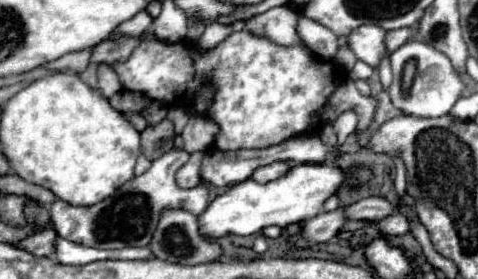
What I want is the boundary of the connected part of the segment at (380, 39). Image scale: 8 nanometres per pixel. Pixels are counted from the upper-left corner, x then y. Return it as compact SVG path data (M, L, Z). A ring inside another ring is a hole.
M362 25L360 29L354 29L346 37L346 43L350 45L356 59L360 59L372 67L378 67L380 59L388 57L388 49L384 45L384 35L386 35L386 31L380 29L378 25Z

